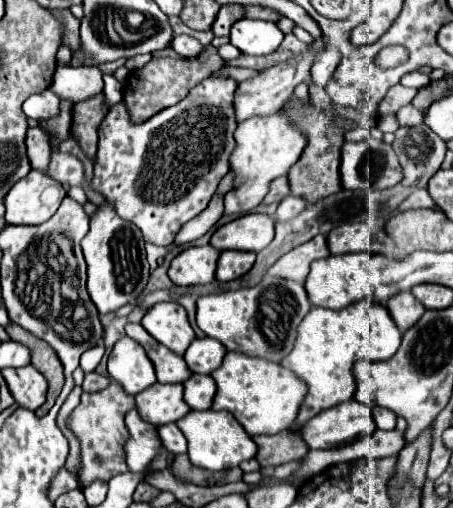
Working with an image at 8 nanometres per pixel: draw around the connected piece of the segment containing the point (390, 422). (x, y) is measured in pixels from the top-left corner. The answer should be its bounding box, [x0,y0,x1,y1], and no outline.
[374,408,396,430]

